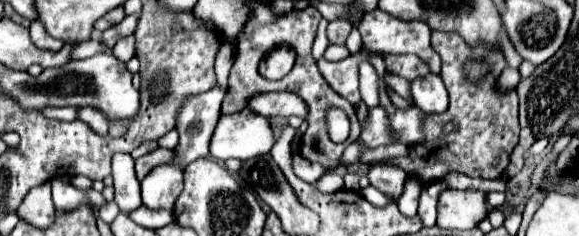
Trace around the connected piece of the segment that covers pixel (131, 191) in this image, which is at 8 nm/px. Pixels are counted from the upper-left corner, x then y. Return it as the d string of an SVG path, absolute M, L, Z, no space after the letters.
M116 153L112 159L112 177L116 187L116 205L122 213L132 213L142 205L140 181L136 179L134 159L128 153Z

